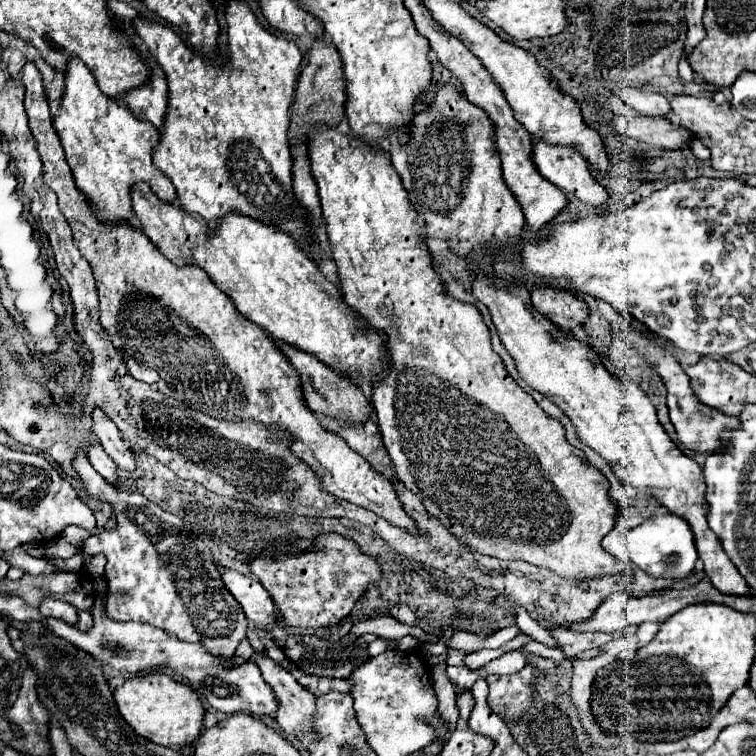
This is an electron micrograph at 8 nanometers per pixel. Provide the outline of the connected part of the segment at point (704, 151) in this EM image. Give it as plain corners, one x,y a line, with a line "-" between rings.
694,138
690,141
689,148
693,150
693,154
700,160
710,158
710,150
698,138

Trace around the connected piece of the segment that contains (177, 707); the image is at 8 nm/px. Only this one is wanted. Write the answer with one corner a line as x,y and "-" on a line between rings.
165,672
141,674
129,678
123,686
113,690
113,698
123,720
143,738
167,748
177,748
181,744
191,744
203,728
203,702
195,690
183,682
173,680

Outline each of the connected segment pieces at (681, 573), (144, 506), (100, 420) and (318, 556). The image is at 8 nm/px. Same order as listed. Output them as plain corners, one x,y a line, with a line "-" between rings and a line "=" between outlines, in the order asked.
675,514
647,518
641,526
625,534
625,544
631,562
651,578
689,578
693,574
697,562
693,534
689,530
689,524
=
77,450
71,464
89,500
109,504
113,508
113,518
117,520
117,526
113,530
104,530
98,535
91,535
83,544
85,554
91,556
103,554
107,558
107,594
105,594
107,616
117,622
123,620
145,622
155,628
167,630
167,634
177,636
183,642
199,642
201,646
205,646
209,654
233,656
239,642
247,636
247,618
241,606
235,602
235,598
231,598
229,590
223,586
217,564
205,542
201,542
189,528
185,528
177,516
161,510
157,504
149,502
143,494
127,492
119,486
109,484
99,472
93,470
85,450
=
95,408
91,412
91,432
99,438
103,450
113,458
113,462
119,468
125,468
125,470
133,470
135,468
133,454
129,452
129,448
121,440
117,426
99,408
=
321,534
315,538
315,550
307,554
277,554
271,558
255,558
249,570
271,594
279,608
279,622
295,628
329,628
349,616
359,596
369,584
375,584
383,574
379,562
363,554
355,542
339,534

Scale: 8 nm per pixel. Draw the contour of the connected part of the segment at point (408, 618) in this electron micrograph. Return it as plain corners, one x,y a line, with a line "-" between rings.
396,604
390,609
390,616
403,624
414,626
417,624
417,618
412,610
405,604

